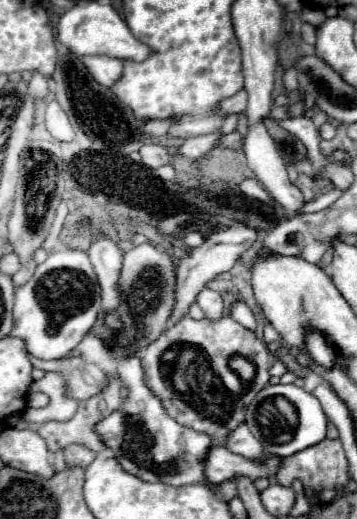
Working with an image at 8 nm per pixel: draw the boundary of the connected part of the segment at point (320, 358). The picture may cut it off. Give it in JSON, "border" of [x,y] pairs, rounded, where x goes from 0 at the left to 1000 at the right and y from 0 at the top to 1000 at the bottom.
{"border":[[[860,636],[860,647],[854,647],[854,678],[866,678],[866,686],[882,697],[905,701],[905,705],[933,705],[933,697],[938,697],[938,674],[882,636]]]}

